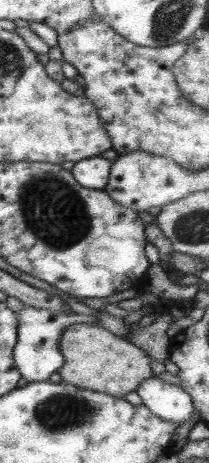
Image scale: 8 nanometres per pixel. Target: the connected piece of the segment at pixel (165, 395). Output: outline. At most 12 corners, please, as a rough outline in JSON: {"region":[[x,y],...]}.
{"region":[[153,374],[135,391],[164,421],[182,425],[192,413],[180,386]]}

